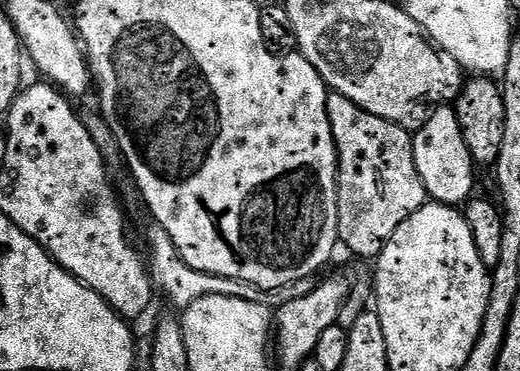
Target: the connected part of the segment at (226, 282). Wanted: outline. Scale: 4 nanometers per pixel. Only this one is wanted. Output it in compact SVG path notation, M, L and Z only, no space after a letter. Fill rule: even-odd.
M150 221L146 223L145 236L147 244L151 247L149 253L150 271L156 279L160 293L161 290L166 294L168 300L179 310L184 310L191 302L196 299L207 296L223 296L243 298L247 302L255 302L257 305L263 305L267 309L272 309L271 289L255 286L254 283L242 282L238 279L223 278L222 276L203 274L183 262L178 248L171 242L171 236L167 230L160 224Z

